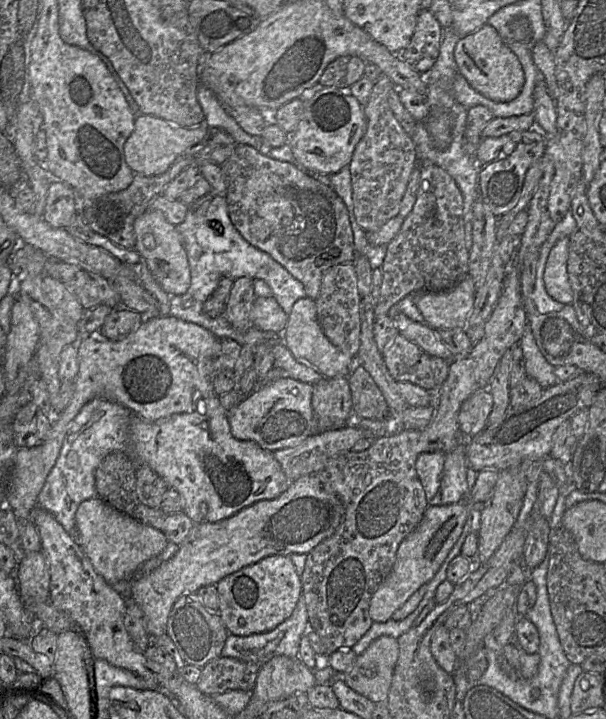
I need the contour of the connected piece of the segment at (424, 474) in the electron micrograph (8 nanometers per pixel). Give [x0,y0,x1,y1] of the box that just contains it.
[415,451,445,504]

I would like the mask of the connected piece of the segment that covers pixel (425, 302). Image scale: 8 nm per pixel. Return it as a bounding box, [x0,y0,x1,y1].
[413,274,476,330]

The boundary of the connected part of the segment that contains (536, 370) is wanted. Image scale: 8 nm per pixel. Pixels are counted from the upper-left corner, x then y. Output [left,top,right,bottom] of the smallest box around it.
[520,325,560,389]

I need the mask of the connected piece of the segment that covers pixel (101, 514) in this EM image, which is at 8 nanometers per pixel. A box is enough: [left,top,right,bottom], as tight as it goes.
[75,496,169,586]

